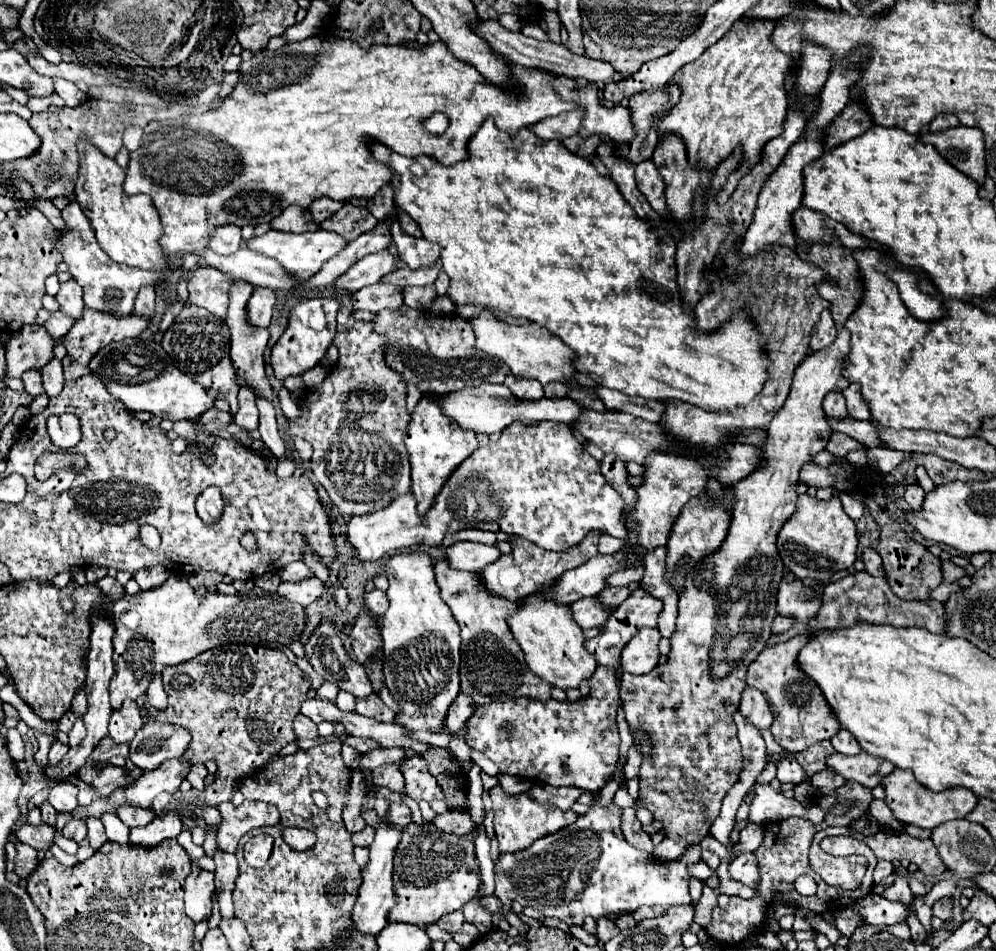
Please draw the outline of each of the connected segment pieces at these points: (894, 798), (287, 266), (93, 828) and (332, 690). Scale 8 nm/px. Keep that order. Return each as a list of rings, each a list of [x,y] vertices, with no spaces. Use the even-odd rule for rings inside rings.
[[[893,770],[881,780],[881,786],[885,788],[885,802],[899,822],[909,822],[929,830],[947,820],[965,818],[977,804],[977,796],[967,788],[947,788],[947,792],[931,792],[929,788],[923,788],[923,784],[915,782],[911,772],[907,770]]]
[[[321,228],[315,232],[303,232],[303,234],[285,234],[285,232],[269,230],[263,236],[253,236],[247,242],[247,248],[251,248],[253,252],[259,252],[259,254],[265,254],[269,258],[275,258],[291,278],[303,282],[303,280],[309,280],[321,268],[321,264],[327,262],[331,256],[335,256],[345,244],[347,244],[345,238],[341,238],[333,232],[321,230]]]
[[[89,816],[89,818],[85,818],[85,824],[87,824],[87,830],[89,830],[89,834],[87,834],[87,838],[89,838],[89,844],[93,846],[93,850],[101,848],[101,846],[107,842],[107,836],[105,836],[103,822],[101,822],[99,818],[93,818],[93,816]]]
[[[325,681],[318,689],[317,696],[325,700],[334,700],[339,693],[340,688],[336,683]]]

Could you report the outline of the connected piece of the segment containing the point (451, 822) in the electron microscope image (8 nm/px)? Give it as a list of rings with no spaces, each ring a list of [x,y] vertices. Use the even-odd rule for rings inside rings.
[[[453,810],[453,812],[445,812],[445,814],[437,814],[431,824],[439,830],[439,832],[447,832],[447,834],[469,834],[473,830],[473,820],[469,818],[467,810]]]

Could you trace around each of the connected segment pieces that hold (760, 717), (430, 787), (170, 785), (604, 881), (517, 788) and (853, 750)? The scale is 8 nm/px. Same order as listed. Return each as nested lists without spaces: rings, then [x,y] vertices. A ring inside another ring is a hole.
[[[745,688],[741,694],[741,704],[739,704],[739,712],[743,714],[743,718],[747,718],[757,730],[767,730],[773,722],[773,714],[769,710],[769,704],[765,700],[765,696],[755,690],[755,688]]]
[[[413,756],[409,760],[405,760],[403,764],[403,776],[405,776],[405,792],[413,798],[413,800],[425,800],[425,802],[433,802],[433,800],[443,800],[441,788],[437,786],[437,780],[429,774],[427,764],[423,758]]]
[[[183,758],[165,760],[159,768],[151,772],[143,772],[135,782],[125,788],[127,802],[135,808],[151,808],[153,798],[161,792],[175,794],[179,784],[185,780],[191,764]]]
[[[599,792],[593,796],[589,812],[567,828],[539,838],[527,850],[499,856],[495,864],[495,896],[503,904],[519,900],[523,906],[533,906],[543,916],[559,918],[571,928],[583,926],[587,916],[597,920],[615,912],[635,912],[639,906],[659,904],[669,908],[691,902],[687,868],[701,860],[701,846],[693,844],[679,860],[657,862],[651,854],[639,852],[625,842],[621,830],[623,810],[615,802],[601,806],[597,800]]]
[[[499,774],[499,784],[501,784],[503,792],[507,792],[507,794],[521,794],[533,786],[533,782],[529,782],[529,780],[523,780],[519,776],[507,776],[507,774]]]
[[[839,730],[833,738],[831,738],[831,744],[833,748],[839,752],[839,754],[845,754],[845,756],[855,756],[861,752],[857,740],[851,736],[851,732],[847,730]]]

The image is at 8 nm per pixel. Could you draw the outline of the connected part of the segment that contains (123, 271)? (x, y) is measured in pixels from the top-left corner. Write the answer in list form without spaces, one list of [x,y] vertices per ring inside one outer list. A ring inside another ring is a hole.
[[[71,200],[63,210],[61,218],[67,226],[67,232],[59,232],[59,240],[55,242],[55,250],[61,252],[65,264],[69,266],[71,276],[79,286],[83,288],[83,300],[85,308],[107,312],[111,316],[129,316],[133,312],[133,302],[143,284],[155,284],[161,276],[153,272],[145,272],[139,268],[131,268],[125,264],[117,264],[109,260],[109,256],[99,248],[95,240],[95,230],[91,228],[91,222],[79,208],[77,200]]]

